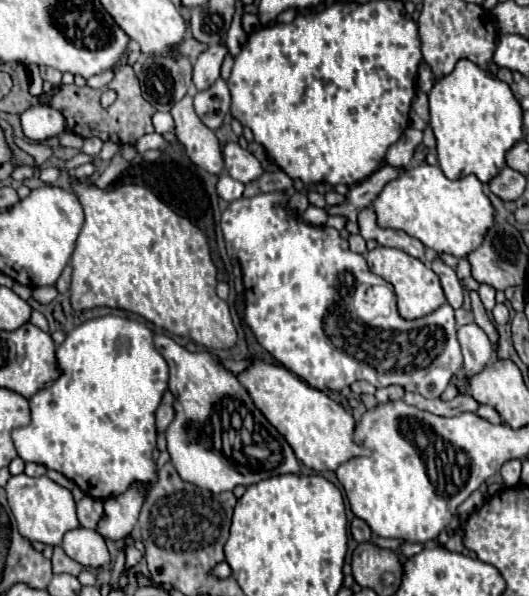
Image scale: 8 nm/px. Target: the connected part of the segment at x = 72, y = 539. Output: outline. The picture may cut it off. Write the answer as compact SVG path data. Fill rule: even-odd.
M81 526L69 530L63 536L61 548L69 558L75 558L85 566L105 566L111 560L105 538L97 530L89 530Z

